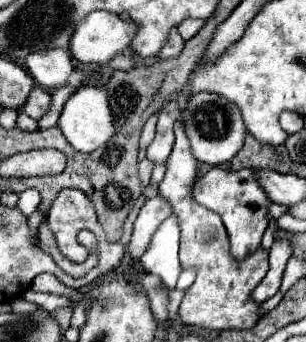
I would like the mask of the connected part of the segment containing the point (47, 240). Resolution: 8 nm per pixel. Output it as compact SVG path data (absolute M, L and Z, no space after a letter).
M41 222L41 226L39 226L39 242L41 242L41 248L45 252L53 252L55 240L53 240L53 234L49 232L49 228L47 228L45 222Z

